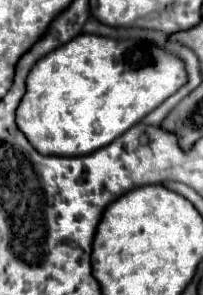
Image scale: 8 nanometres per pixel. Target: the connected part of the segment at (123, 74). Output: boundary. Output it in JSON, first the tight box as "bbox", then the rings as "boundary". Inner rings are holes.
{"bbox":[16,34,186,156],"boundary":[[[80,34],[78,38],[50,52],[44,60],[36,62],[26,80],[26,94],[16,110],[16,124],[40,154],[82,156],[122,136],[166,98],[176,94],[186,82],[186,64],[172,52],[166,52],[154,44],[148,48],[148,42],[136,38],[114,40],[96,34]]]}

